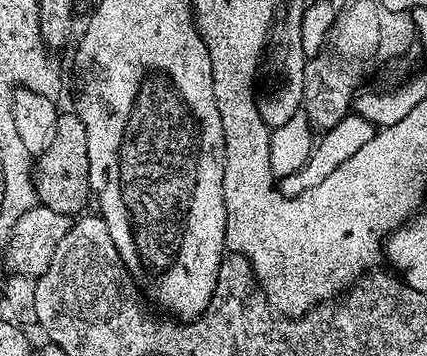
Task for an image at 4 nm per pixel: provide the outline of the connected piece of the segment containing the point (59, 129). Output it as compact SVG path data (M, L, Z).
M76 113L59 114L56 129L52 133L52 145L42 155L37 156L34 164L34 188L41 206L56 213L78 217L91 206L90 170L88 169L88 133L84 121Z

